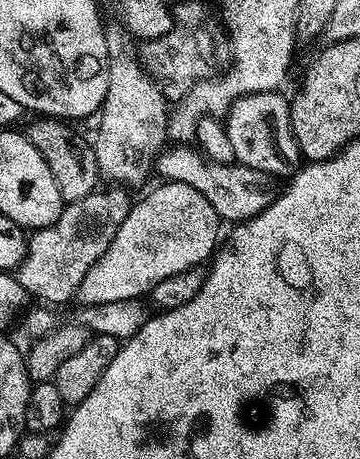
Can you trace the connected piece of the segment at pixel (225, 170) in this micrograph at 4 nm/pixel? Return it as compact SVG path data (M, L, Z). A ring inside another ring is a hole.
M180 146L176 150L170 149L163 149L159 154L156 163L157 173L162 173L161 177L167 182L183 182L196 188L212 204L223 223L249 222L251 218L264 212L273 204L276 189L274 190L275 179L271 175L260 172L256 168L237 164L222 166L219 163L211 162L194 148L188 150L184 146Z

